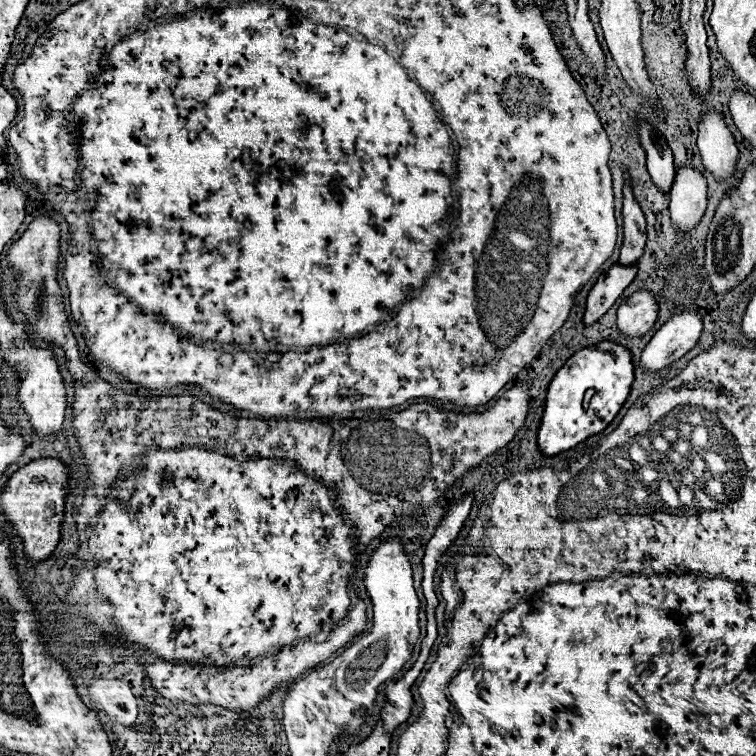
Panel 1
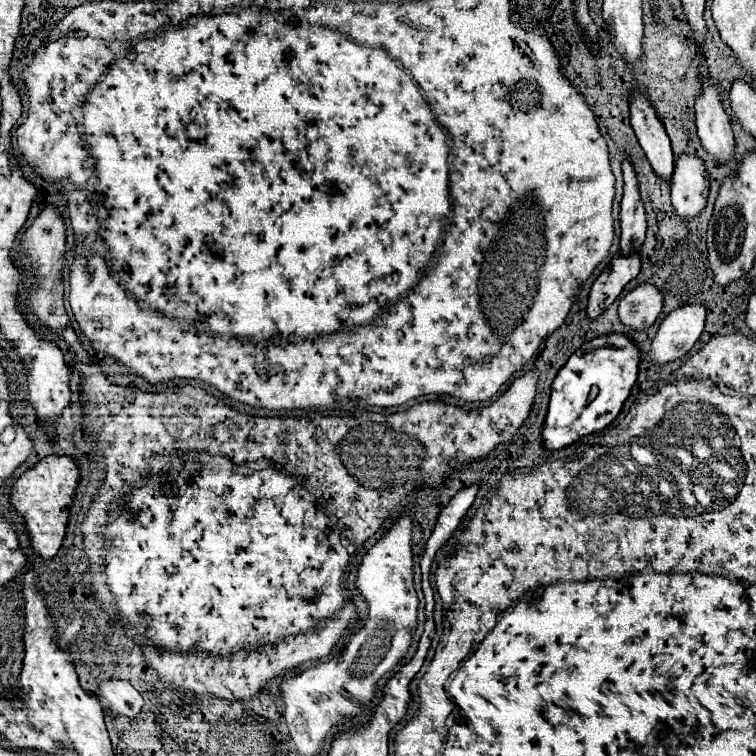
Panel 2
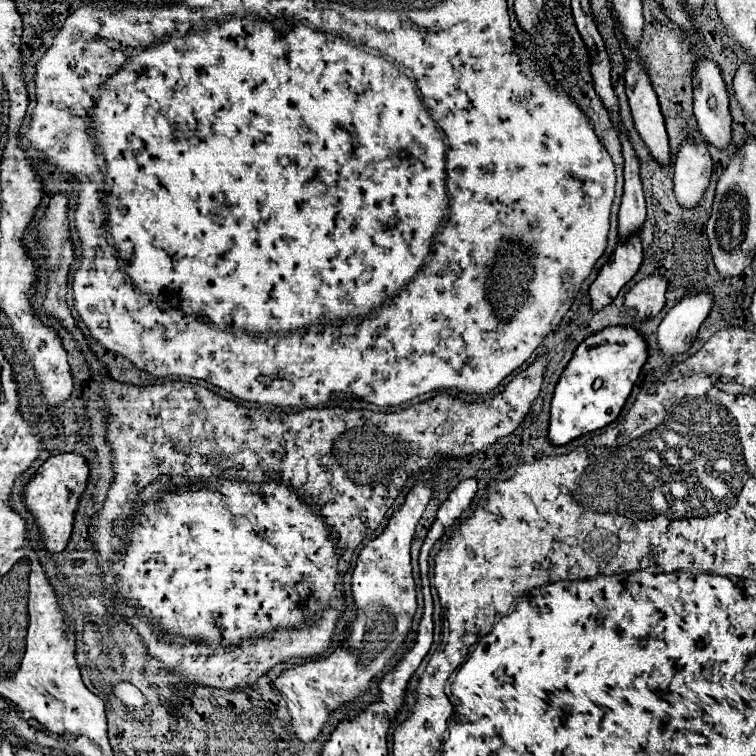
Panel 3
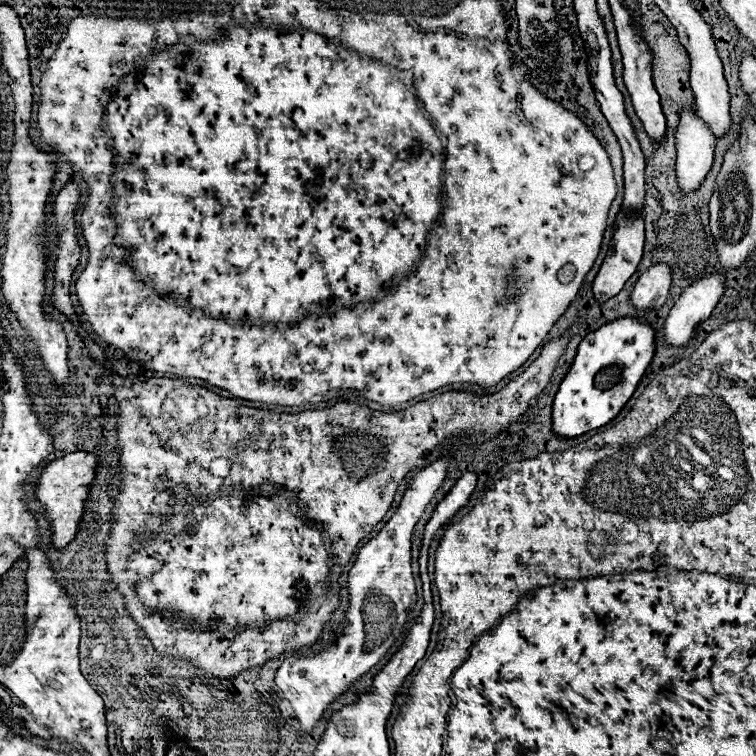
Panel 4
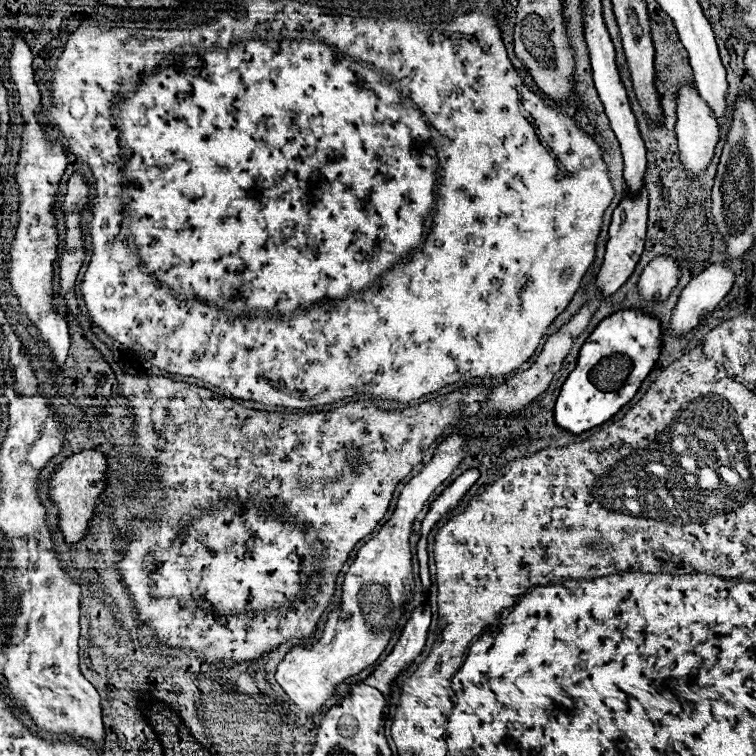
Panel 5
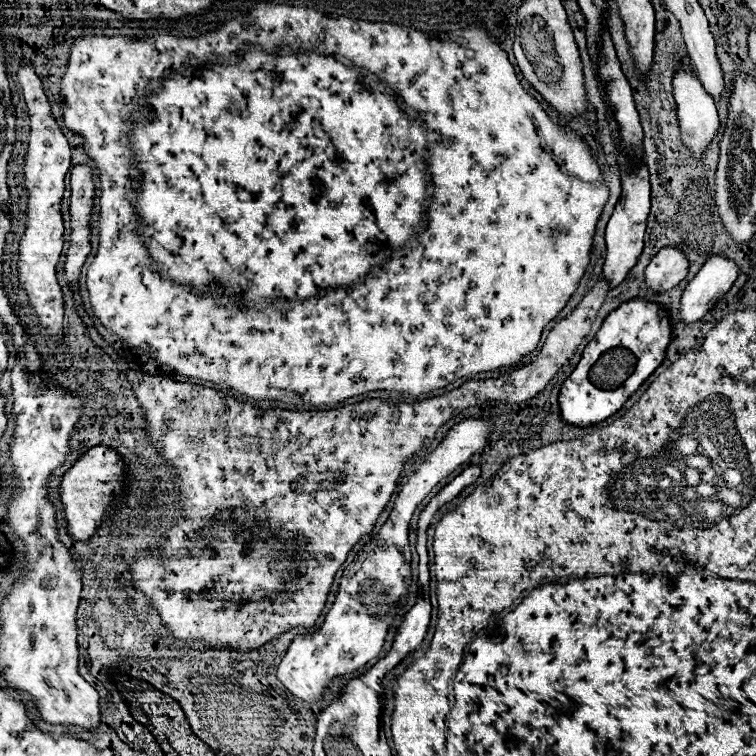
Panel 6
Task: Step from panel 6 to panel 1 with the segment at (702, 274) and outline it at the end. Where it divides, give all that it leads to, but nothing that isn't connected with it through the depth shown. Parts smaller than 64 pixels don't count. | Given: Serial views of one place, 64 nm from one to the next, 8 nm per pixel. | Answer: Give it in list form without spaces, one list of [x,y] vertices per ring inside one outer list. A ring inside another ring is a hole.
[[[684,310],[674,314],[668,322],[656,330],[648,346],[640,356],[640,364],[646,370],[662,370],[668,364],[682,358],[698,344],[702,332],[702,314],[696,310]]]

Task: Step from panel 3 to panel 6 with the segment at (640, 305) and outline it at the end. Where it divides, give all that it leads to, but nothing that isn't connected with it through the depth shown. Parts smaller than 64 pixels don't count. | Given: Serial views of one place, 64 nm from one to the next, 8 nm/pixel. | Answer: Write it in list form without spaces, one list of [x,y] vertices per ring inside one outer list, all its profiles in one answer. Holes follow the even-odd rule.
[[[664,246],[644,270],[646,284],[654,292],[666,292],[678,286],[688,274],[688,258],[676,246]]]

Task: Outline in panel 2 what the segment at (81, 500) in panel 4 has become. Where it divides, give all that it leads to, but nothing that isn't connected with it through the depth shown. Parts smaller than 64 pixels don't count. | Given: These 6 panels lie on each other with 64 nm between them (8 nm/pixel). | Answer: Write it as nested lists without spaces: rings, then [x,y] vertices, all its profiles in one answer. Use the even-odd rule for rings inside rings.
[[[46,456],[32,470],[24,472],[12,486],[12,506],[26,522],[32,548],[42,556],[56,556],[68,528],[68,512],[80,484],[80,466],[72,456]]]

